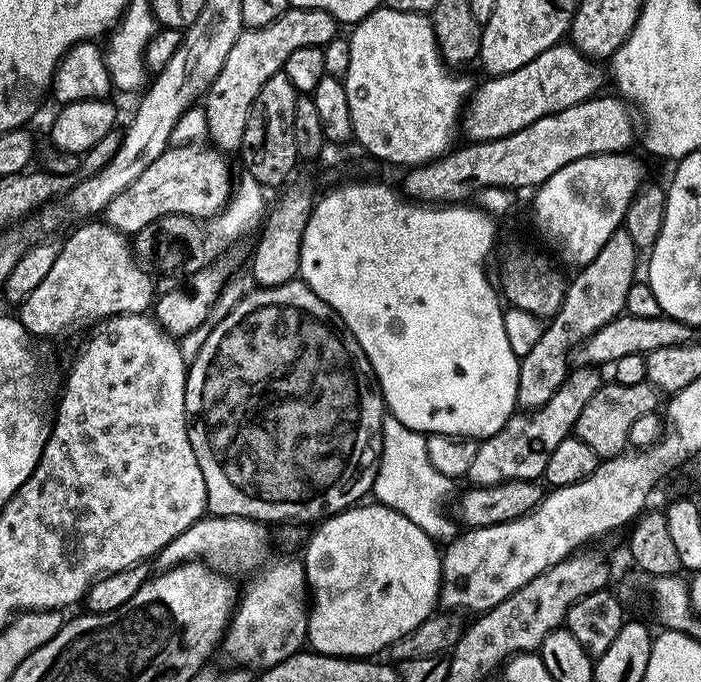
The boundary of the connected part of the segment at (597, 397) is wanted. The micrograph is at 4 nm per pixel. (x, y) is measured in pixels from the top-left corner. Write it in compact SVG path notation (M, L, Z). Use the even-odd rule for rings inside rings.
M647 382L634 386L605 383L578 414L574 434L602 458L621 455L629 447L628 435L631 434L632 427L643 416L648 416L655 410L656 396L658 397L657 388Z

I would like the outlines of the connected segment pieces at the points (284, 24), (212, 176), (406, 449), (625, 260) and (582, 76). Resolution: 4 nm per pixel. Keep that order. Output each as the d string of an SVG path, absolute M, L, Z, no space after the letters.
M289 7L277 20L270 22L270 26L245 28L238 42L234 42L230 58L226 58L226 66L222 66L218 78L214 78L206 93L203 107L208 119L207 135L210 139L220 148L239 149L250 106L254 98L258 98L258 90L266 86L266 78L281 72L286 58L290 58L294 50L302 50L302 46L323 48L337 39L336 28L338 21L326 10L294 7Z
M197 142L180 147L169 146L161 156L122 194L115 196L102 216L111 228L125 234L135 234L144 228L153 227L163 216L191 216L193 218L211 218L223 211L233 193L234 176L228 173L228 164L220 152L212 148L203 148Z
M388 414L384 418L382 438L384 446L376 469L375 499L410 518L414 526L418 526L434 541L449 542L456 539L458 528L452 525L451 518L440 509L453 481L446 474L438 474L438 470L434 470L428 457L428 436L402 426L398 418Z
M622 226L614 234L610 234L610 238L606 238L606 246L602 246L602 250L594 254L592 261L579 269L573 280L571 277L567 281L562 306L547 321L542 338L538 338L534 350L520 357L516 402L521 409L541 408L546 402L550 402L558 386L562 386L569 374L566 361L572 349L589 340L595 332L602 330L602 326L624 312L626 294L630 294L630 286L638 279L636 256L638 250L630 234Z
M561 42L538 54L534 62L526 62L510 74L485 79L480 89L471 93L462 112L462 132L472 142L497 140L514 134L538 118L566 110L583 100L590 100L601 91L600 72L595 63L572 47Z

